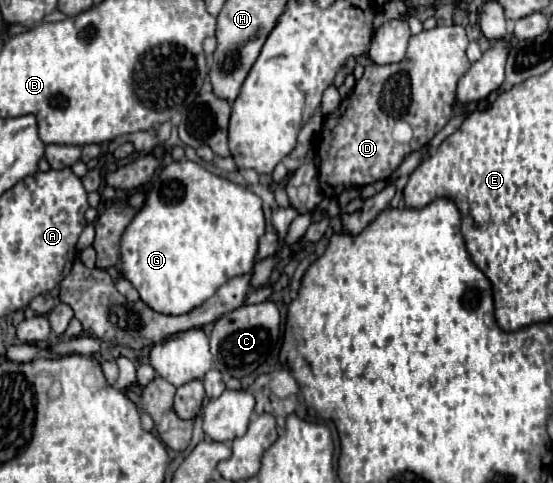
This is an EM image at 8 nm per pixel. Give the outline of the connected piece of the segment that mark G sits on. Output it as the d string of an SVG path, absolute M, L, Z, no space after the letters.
M172 162L152 178L142 210L124 230L118 270L152 310L160 314L186 314L208 300L208 296L212 296L234 274L252 270L258 238L264 234L264 226L262 200L252 190L216 176L196 162Z

